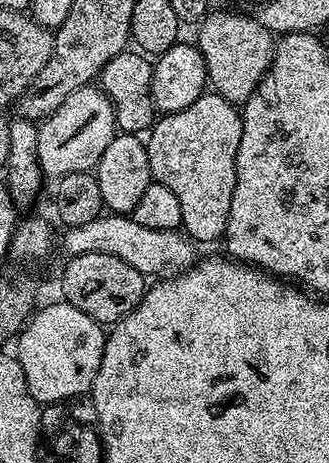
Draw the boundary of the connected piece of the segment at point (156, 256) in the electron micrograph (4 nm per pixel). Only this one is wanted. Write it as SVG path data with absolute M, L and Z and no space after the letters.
M113 213L98 216L85 225L65 228L60 235L60 247L70 257L84 253L108 253L120 257L120 261L128 261L132 269L147 277L176 275L187 267L193 267L196 262L195 244L181 230L148 229L133 216Z

